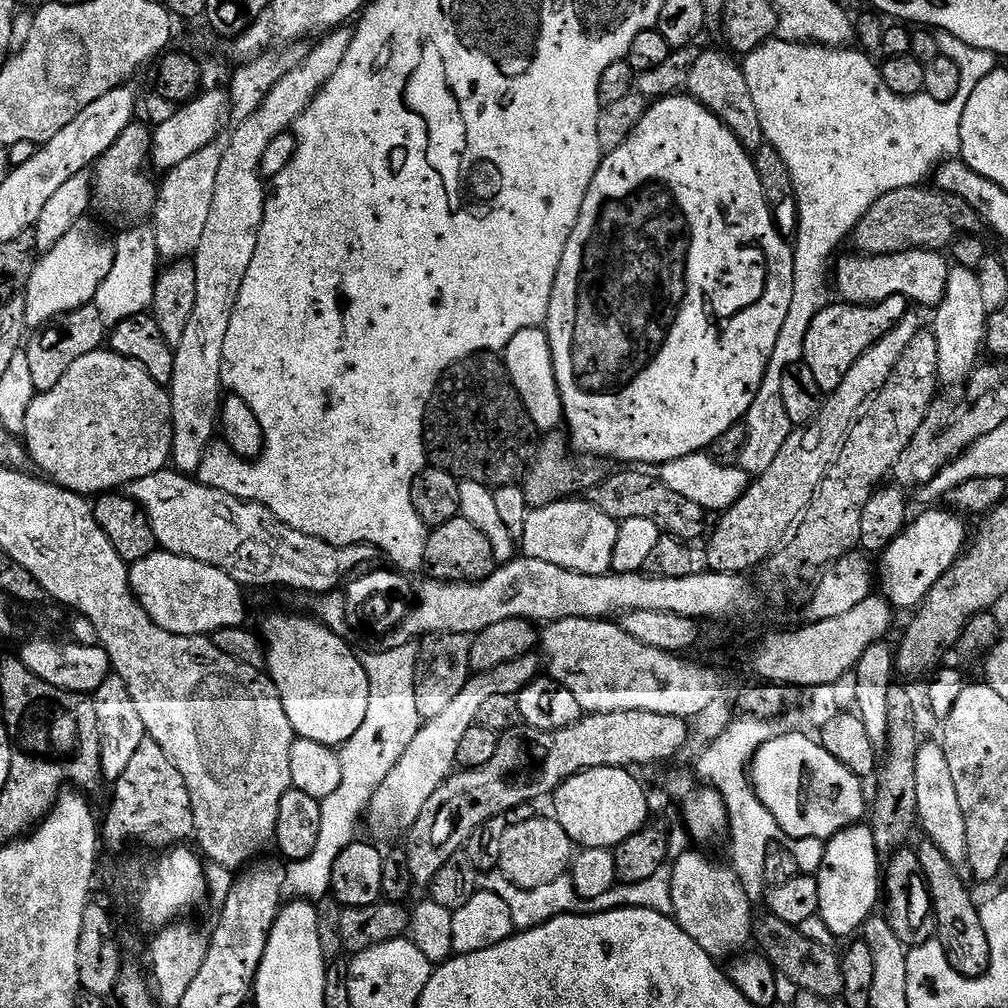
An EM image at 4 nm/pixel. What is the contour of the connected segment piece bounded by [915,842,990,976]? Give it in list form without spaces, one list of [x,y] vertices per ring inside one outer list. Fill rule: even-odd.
[[[924,842],[921,848],[915,849],[918,862],[922,866],[922,875],[928,887],[928,893],[932,899],[932,915],[934,921],[934,936],[940,941],[944,948],[946,958],[950,962],[950,966],[959,976],[982,976],[988,970],[988,962],[990,960],[990,946],[986,938],[986,930],[982,930],[982,920],[980,918],[980,909],[977,901],[972,901],[972,896],[968,893],[968,888],[964,885],[964,880],[960,877],[961,872],[957,865],[952,864],[942,850],[938,850],[938,846]]]

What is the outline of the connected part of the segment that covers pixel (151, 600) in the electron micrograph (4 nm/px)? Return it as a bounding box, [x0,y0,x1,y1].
[128,550,248,636]

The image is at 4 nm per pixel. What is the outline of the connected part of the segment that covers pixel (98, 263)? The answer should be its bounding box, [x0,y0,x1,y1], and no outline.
[24,229,115,330]

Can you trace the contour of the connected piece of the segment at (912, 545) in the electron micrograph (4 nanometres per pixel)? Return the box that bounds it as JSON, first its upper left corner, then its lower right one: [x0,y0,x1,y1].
[878,510,970,609]

